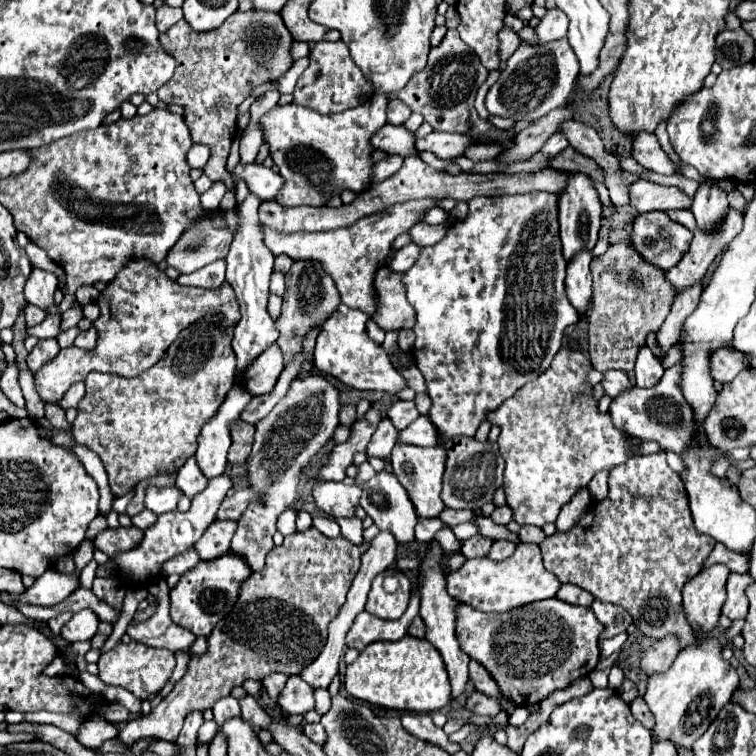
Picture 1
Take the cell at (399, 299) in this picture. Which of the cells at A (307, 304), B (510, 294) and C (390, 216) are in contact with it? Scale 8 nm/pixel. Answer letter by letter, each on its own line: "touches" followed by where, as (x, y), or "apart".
A: apart
B: touches (408, 301)
C: touches (374, 293)

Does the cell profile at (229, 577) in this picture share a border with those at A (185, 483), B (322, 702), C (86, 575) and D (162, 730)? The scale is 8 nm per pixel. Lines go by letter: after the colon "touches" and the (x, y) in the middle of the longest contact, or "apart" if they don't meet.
A: apart
B: apart
C: apart
D: touches (233, 604)

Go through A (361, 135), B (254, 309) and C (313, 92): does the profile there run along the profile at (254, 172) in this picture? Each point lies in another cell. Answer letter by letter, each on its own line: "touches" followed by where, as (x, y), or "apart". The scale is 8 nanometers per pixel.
A: touches (281, 186)
B: touches (257, 196)
C: apart

